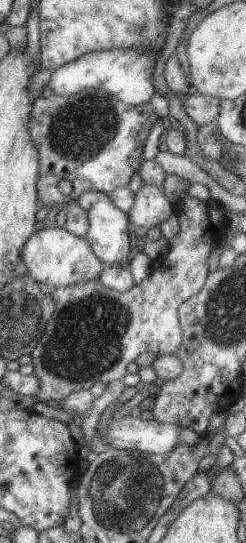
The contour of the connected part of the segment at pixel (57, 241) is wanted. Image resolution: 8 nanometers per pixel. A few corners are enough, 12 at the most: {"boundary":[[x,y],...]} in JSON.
{"boundary":[[36,230],[21,256],[39,284],[75,286],[105,264],[87,238]]}

